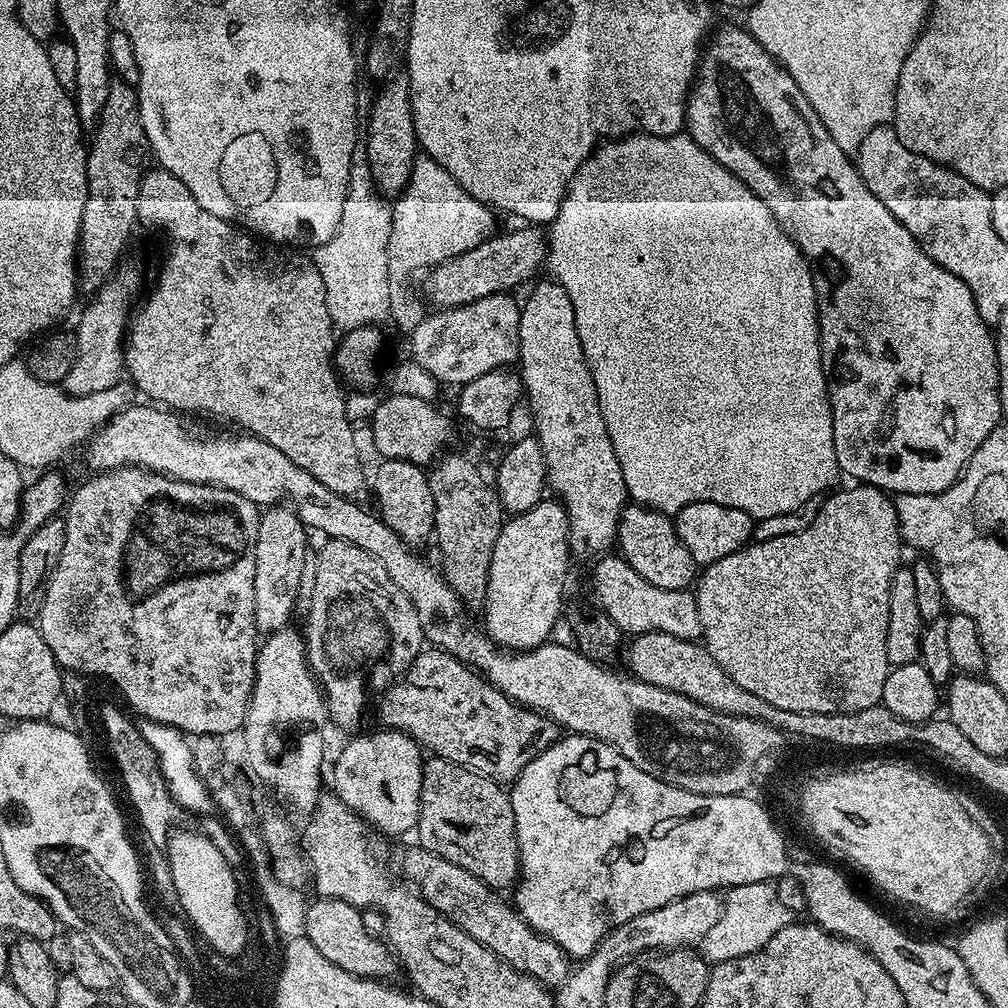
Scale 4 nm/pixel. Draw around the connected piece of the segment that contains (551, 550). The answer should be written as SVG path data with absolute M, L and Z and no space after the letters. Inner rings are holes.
M545 498L538 506L505 519L498 542L494 542L482 609L483 631L497 646L513 652L528 652L539 644L549 643L551 636L548 635L555 630L556 619L559 616L561 619L565 607L568 556L568 515L559 499Z

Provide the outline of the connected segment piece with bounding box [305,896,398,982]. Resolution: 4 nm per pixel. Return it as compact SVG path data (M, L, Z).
M321 896L313 899L305 910L305 936L334 966L342 966L355 976L364 976L367 980L387 981L388 976L398 972L398 961L391 948L381 937L367 932L363 926L361 909L350 902L342 902L336 896Z

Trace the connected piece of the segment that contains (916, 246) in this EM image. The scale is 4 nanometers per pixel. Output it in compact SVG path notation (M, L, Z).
M747 27L718 28L711 33L700 54L698 75L688 94L686 132L699 148L710 153L722 166L730 169L755 196L762 198L770 214L774 214L776 225L796 243L804 259L814 269L812 285L816 291L820 365L824 378L828 381L828 401L832 407L834 426L834 454L838 458L841 473L845 477L853 476L853 481L872 484L889 494L938 494L960 477L974 450L978 450L978 446L986 442L986 434L990 434L1001 423L1000 408L984 408L984 404L992 404L992 400L968 400L968 404L980 404L980 408L960 408L960 412L952 412L952 408L940 408L940 404L924 400L924 396L936 396L936 392L920 392L920 384L916 384L916 388L908 384L904 392L896 392L896 396L888 400L888 384L876 384L876 388L872 388L872 380L1000 380L993 329L982 318L982 314L978 314L970 286L966 286L962 278L950 274L950 270L942 270L938 262L930 259L914 234L910 234L910 230L906 230L906 226L902 226L902 222L898 222L898 218L894 218L894 214L890 214L890 210L886 210L886 206L882 206L882 202L878 202L878 198L870 194L870 186L862 182L853 157L844 152L842 146L834 142L834 138L830 138L830 130L822 126L822 118L818 118L814 106L806 102L806 94L798 90L798 82L794 82L787 70L750 35Z

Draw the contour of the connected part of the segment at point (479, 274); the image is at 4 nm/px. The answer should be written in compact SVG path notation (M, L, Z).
M516 226L513 232L501 231L483 240L474 250L466 250L461 256L437 264L424 280L423 299L437 309L458 308L461 304L473 304L478 298L486 298L495 292L511 293L519 284L527 285L539 268L545 267L548 258L548 237L540 226Z

